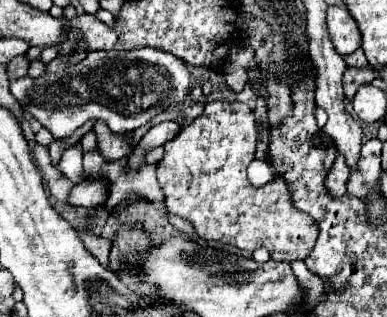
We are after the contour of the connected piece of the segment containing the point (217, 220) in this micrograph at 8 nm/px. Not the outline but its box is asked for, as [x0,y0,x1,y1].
[157,102,319,262]

